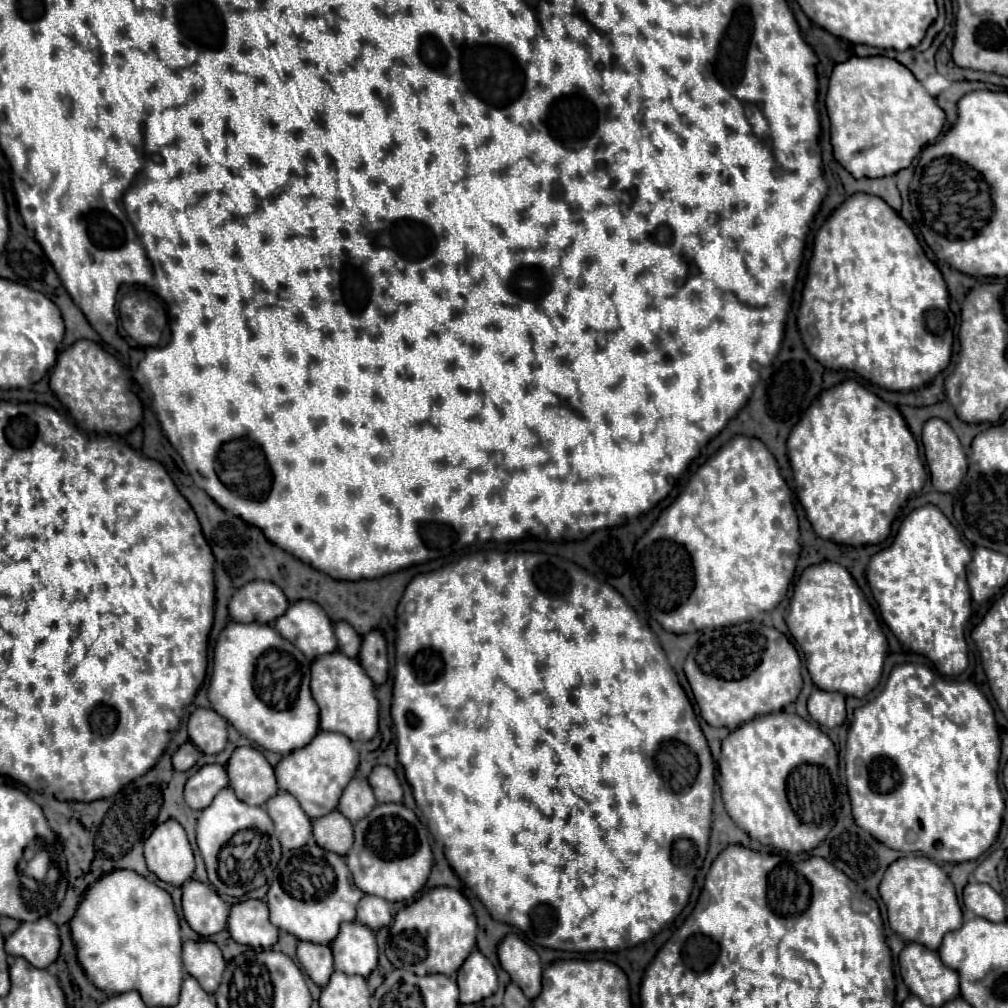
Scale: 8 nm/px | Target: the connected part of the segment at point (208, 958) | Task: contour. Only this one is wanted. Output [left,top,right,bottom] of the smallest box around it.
[182,940,226,994]

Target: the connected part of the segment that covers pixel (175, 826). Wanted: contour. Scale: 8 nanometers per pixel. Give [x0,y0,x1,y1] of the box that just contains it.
[144,820,194,886]

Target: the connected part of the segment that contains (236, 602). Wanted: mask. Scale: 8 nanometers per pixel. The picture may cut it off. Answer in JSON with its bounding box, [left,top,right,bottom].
[228,580,288,624]

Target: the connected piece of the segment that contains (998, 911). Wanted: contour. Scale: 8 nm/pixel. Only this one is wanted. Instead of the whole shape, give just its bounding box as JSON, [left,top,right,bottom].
[964,882,1006,922]

